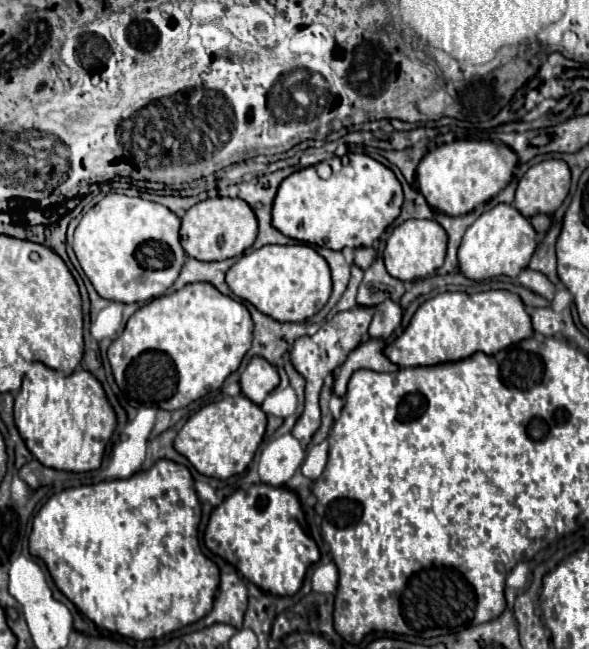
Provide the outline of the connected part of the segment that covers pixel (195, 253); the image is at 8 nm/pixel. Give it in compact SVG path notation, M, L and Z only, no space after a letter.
M216 197L200 201L186 211L186 215L182 217L180 241L184 251L198 261L224 261L230 257L238 257L246 249L250 249L256 239L256 233L256 215L242 199Z

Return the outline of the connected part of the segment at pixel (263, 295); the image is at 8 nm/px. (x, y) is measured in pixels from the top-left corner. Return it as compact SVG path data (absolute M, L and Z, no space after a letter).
M266 245L262 249L248 253L248 255L242 255L228 269L226 283L236 297L252 303L260 313L266 313L274 321L282 321L282 323L302 323L302 321L310 319L312 315L316 315L326 305L326 301L332 293L330 269L328 269L324 257L320 257L308 245Z

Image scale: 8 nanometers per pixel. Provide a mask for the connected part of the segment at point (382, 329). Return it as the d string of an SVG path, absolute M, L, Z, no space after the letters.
M384 301L376 307L376 313L372 317L372 323L368 327L370 337L374 339L388 339L402 321L402 309L394 301Z

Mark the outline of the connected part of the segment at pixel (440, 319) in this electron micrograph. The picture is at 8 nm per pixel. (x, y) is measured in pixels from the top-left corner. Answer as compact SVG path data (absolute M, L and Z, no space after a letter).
M440 293L418 307L408 329L386 347L386 355L398 367L432 367L468 359L478 351L494 355L514 343L530 339L532 335L532 319L516 293Z

